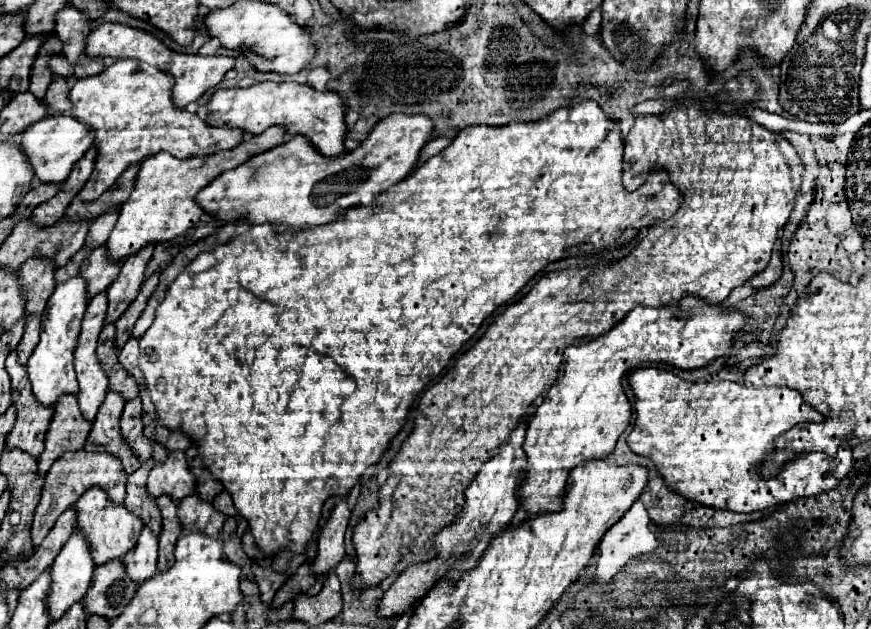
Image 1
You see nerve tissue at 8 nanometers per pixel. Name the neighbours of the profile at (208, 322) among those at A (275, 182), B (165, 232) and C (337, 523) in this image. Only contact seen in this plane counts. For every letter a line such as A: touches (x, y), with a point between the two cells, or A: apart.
A: touches (351, 208)
B: apart
C: touches (325, 502)

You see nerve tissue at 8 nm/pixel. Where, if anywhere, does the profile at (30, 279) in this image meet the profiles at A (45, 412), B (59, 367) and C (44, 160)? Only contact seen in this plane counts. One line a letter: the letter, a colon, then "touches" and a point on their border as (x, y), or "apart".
A: touches (18, 359)
B: touches (41, 324)
C: apart

